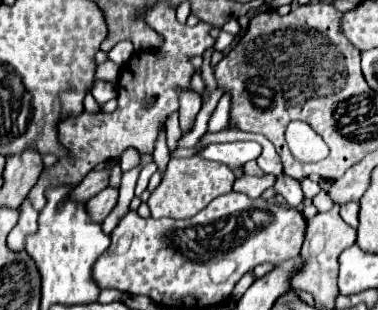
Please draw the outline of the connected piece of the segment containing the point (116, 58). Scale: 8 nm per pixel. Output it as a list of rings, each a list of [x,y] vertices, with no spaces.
[[[128,40],[118,42],[108,53],[108,57],[115,64],[122,66],[134,54],[134,46]]]

